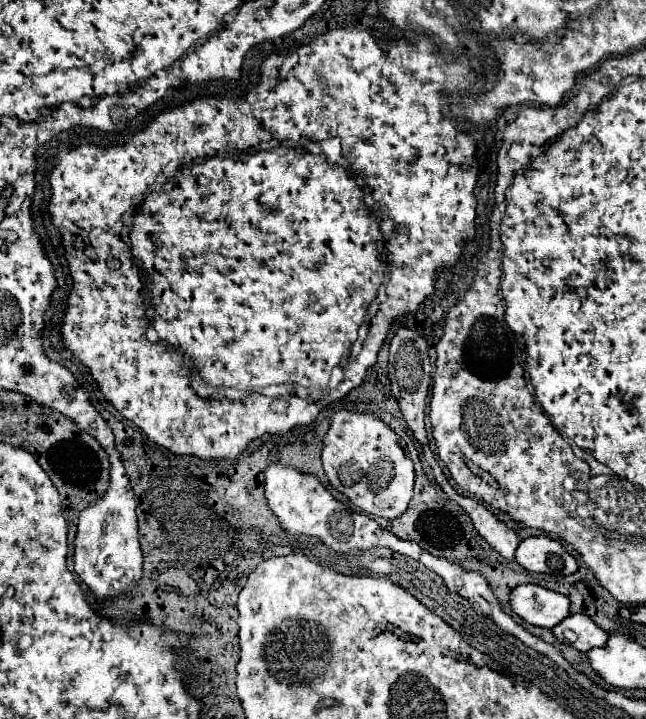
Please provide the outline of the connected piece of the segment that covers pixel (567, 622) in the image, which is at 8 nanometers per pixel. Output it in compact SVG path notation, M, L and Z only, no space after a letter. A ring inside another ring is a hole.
M570 614L568 618L564 618L560 624L556 624L552 628L552 634L558 642L562 642L562 644L566 642L568 646L576 648L578 652L588 652L592 648L602 648L602 644L606 644L606 638L608 638L608 634L602 632L602 628L598 628L586 614ZM566 628L576 632L576 636L578 636L576 642L564 640L562 632Z

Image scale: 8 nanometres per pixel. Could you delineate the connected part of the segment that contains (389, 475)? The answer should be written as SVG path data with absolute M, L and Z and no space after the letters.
M340 410L324 436L322 468L330 486L342 492L368 516L394 520L408 508L414 488L414 464L406 458L400 438L376 416Z

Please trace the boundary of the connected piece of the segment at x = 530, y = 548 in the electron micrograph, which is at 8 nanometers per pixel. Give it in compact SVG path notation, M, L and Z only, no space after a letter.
M534 536L520 542L514 560L528 572L568 576L578 570L576 558L568 554L556 540L548 536Z

